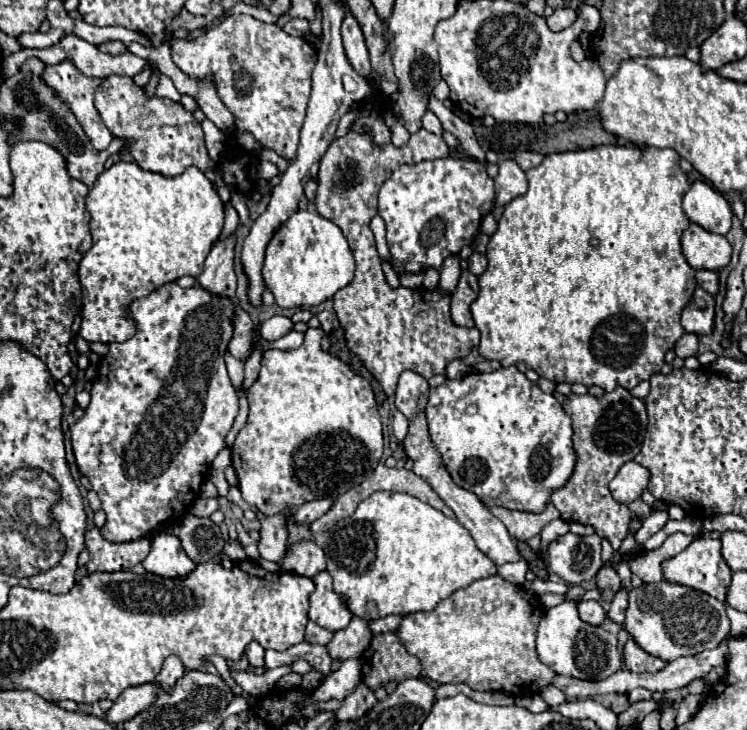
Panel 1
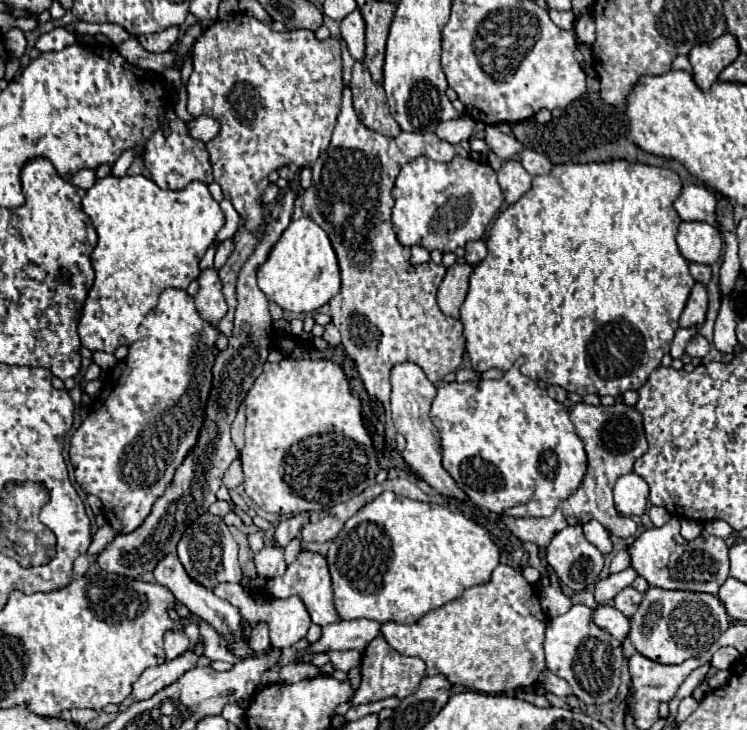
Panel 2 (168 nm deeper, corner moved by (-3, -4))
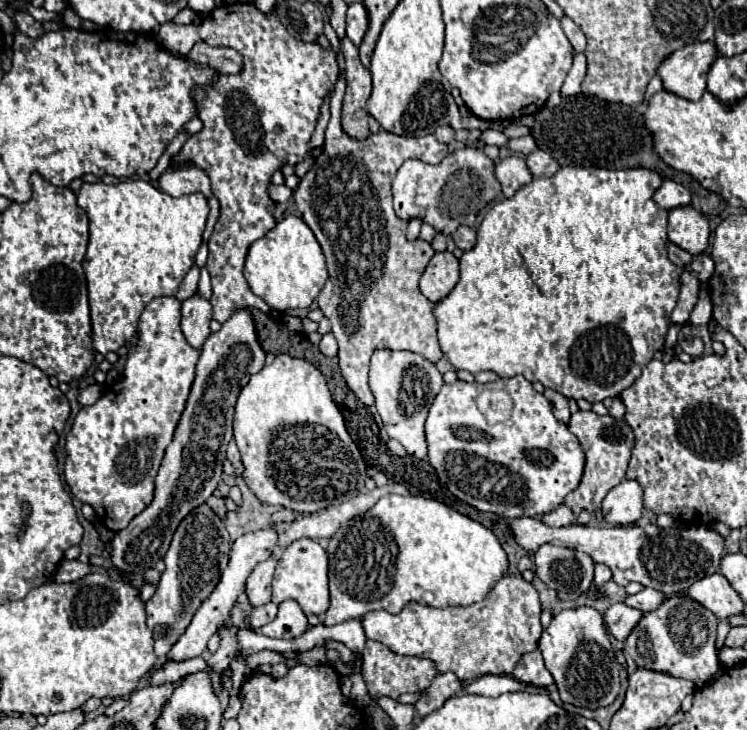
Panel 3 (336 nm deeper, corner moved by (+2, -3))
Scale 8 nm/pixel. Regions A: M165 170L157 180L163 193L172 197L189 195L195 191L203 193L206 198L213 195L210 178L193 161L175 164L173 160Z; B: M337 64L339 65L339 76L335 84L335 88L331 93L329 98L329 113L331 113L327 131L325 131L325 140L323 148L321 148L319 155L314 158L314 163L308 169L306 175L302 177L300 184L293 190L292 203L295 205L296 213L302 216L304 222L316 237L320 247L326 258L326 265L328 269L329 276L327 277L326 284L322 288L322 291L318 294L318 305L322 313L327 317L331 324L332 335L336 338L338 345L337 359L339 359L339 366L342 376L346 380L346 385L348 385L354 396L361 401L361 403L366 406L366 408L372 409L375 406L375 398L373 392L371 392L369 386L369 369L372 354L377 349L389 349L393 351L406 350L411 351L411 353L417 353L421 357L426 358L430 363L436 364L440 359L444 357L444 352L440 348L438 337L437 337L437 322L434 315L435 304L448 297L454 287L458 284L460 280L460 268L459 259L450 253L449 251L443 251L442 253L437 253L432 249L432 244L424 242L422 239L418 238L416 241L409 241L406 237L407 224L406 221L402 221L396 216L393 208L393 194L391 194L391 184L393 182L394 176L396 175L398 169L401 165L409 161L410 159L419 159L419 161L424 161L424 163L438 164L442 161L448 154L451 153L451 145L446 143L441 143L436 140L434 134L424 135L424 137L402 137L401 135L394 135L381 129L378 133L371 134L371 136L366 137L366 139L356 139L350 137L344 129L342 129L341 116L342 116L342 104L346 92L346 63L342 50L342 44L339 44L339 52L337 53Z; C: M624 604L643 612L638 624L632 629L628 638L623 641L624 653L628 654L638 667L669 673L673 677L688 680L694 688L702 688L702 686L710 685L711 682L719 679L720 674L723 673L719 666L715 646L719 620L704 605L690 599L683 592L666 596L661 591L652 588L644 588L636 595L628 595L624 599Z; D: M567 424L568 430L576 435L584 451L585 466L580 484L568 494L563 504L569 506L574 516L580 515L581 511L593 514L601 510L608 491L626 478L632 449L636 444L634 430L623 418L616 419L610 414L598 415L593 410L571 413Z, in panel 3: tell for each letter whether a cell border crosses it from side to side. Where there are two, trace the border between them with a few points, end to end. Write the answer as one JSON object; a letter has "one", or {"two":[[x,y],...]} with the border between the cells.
{"A":"one","B":{"two":[[436,252],[430,258],[418,281],[419,290],[435,303]]},"C":{"two":[[667,596],[656,608],[643,612]]},"D":"one"}

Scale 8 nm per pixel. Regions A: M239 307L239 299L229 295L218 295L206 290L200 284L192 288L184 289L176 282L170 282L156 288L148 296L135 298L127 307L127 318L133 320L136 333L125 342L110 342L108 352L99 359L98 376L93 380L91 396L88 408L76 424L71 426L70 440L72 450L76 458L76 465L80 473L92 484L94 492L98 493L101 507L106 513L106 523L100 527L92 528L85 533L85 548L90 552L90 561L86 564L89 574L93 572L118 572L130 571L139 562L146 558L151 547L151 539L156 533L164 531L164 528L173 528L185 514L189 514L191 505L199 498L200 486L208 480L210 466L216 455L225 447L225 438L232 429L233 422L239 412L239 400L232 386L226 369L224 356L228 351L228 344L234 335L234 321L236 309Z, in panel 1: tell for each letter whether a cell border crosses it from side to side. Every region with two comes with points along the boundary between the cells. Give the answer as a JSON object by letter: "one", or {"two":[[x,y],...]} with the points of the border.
{"A":{"two":[[99,529],[99,533],[105,539],[117,543],[141,537],[151,538]]}}

